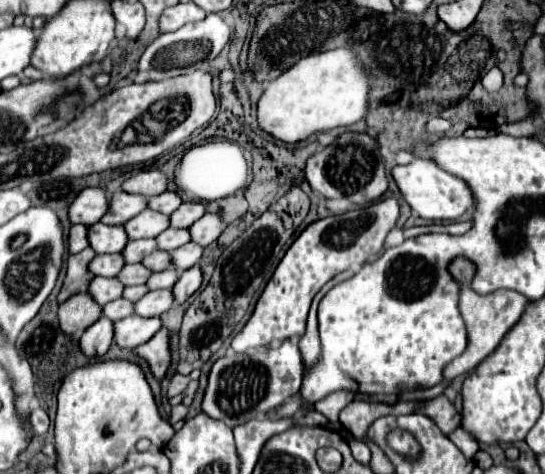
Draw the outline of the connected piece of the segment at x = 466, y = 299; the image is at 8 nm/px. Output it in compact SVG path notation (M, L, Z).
M463 260L455 262L451 266L451 272L461 282L461 288L463 288L459 308L461 308L463 320L469 328L469 348L465 350L465 356L459 356L457 360L453 360L453 364L449 364L449 368L445 368L445 380L461 376L463 372L473 370L481 360L485 360L499 346L499 342L503 340L507 330L515 324L515 320L521 318L521 314L525 312L525 306L529 302L523 294L513 292L513 290L497 290L497 292L491 292L487 296L481 296L481 294L473 292L469 288L469 280L473 278L473 266L469 262L463 262Z

